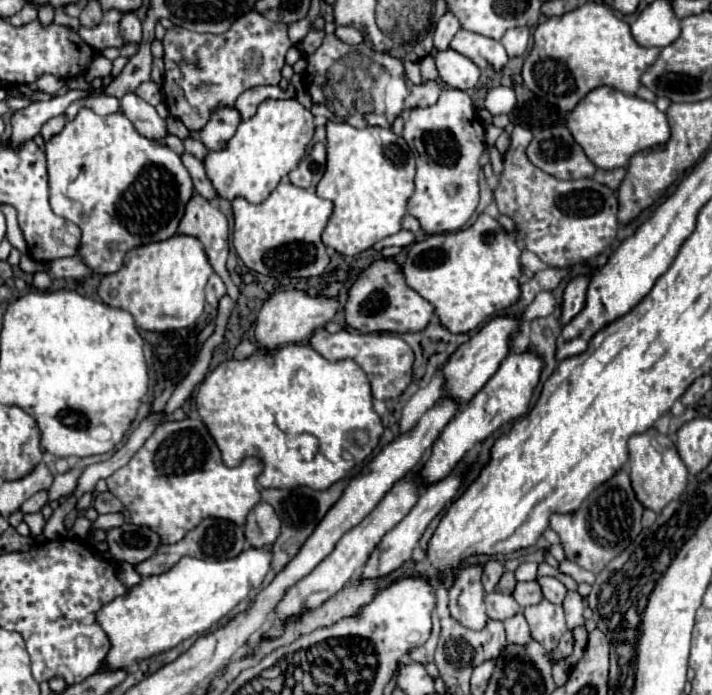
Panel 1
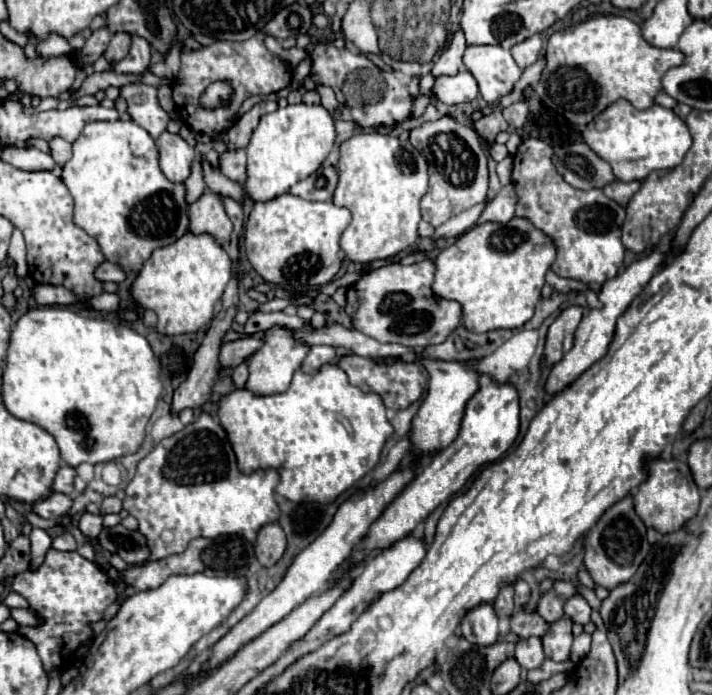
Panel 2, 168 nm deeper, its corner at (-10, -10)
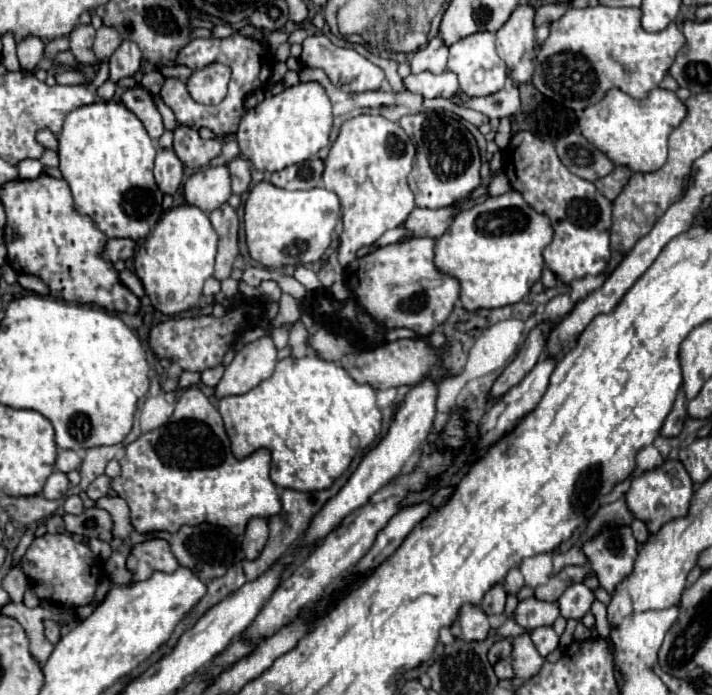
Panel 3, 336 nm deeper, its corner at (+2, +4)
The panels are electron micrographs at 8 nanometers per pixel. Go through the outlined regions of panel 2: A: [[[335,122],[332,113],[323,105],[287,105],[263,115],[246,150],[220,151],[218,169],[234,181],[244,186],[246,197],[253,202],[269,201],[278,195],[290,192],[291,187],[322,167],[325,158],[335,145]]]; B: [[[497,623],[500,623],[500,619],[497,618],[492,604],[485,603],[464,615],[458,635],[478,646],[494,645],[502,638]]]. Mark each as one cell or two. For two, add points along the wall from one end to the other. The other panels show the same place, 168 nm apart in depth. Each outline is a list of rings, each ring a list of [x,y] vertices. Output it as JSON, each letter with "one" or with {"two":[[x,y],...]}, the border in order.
{"A":{"two":[[246,150],[246,179],[243,183],[244,185]]},"B":"one"}

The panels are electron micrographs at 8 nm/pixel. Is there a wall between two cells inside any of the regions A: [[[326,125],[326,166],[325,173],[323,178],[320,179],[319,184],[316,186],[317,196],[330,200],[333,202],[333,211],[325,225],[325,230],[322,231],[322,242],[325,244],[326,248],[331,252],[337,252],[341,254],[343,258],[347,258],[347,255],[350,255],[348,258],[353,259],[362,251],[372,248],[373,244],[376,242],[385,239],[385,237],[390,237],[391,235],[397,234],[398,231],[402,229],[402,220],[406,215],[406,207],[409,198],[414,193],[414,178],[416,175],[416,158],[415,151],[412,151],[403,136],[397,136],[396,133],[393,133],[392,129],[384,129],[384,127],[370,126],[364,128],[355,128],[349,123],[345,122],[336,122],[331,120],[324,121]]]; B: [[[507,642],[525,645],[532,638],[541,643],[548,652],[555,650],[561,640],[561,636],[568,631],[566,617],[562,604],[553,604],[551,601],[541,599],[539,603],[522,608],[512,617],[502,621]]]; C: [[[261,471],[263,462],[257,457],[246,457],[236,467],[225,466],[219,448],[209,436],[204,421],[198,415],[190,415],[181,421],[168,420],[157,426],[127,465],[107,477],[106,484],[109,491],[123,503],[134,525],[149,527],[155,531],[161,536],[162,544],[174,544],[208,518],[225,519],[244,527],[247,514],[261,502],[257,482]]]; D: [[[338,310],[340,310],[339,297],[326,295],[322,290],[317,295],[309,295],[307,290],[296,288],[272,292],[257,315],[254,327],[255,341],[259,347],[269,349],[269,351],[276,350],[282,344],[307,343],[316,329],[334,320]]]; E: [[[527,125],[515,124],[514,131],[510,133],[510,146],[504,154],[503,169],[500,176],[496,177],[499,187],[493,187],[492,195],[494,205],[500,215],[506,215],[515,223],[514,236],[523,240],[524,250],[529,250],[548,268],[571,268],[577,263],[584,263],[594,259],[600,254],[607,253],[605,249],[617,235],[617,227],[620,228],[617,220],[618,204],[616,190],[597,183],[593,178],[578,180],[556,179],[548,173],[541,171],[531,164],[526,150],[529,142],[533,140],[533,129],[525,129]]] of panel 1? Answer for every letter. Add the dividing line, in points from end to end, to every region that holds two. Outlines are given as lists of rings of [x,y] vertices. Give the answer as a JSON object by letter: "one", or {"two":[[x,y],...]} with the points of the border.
{"A":"one","B":{"two":[[522,610],[521,612],[528,624],[531,637]]},"C":"one","D":"one","E":"one"}

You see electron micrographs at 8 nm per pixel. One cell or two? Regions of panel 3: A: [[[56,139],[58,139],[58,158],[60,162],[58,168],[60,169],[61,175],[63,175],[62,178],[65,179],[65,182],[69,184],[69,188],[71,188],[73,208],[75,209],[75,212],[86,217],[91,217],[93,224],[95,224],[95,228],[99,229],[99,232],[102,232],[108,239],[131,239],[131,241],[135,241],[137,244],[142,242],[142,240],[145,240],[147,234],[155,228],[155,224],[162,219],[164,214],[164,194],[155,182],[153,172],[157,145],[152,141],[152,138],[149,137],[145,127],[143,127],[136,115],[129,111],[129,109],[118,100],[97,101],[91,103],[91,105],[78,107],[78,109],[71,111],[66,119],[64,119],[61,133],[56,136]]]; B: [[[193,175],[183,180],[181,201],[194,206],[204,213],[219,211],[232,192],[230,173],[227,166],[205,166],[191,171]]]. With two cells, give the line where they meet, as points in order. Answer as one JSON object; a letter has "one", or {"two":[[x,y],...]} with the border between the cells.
{"A":"one","B":"one"}

